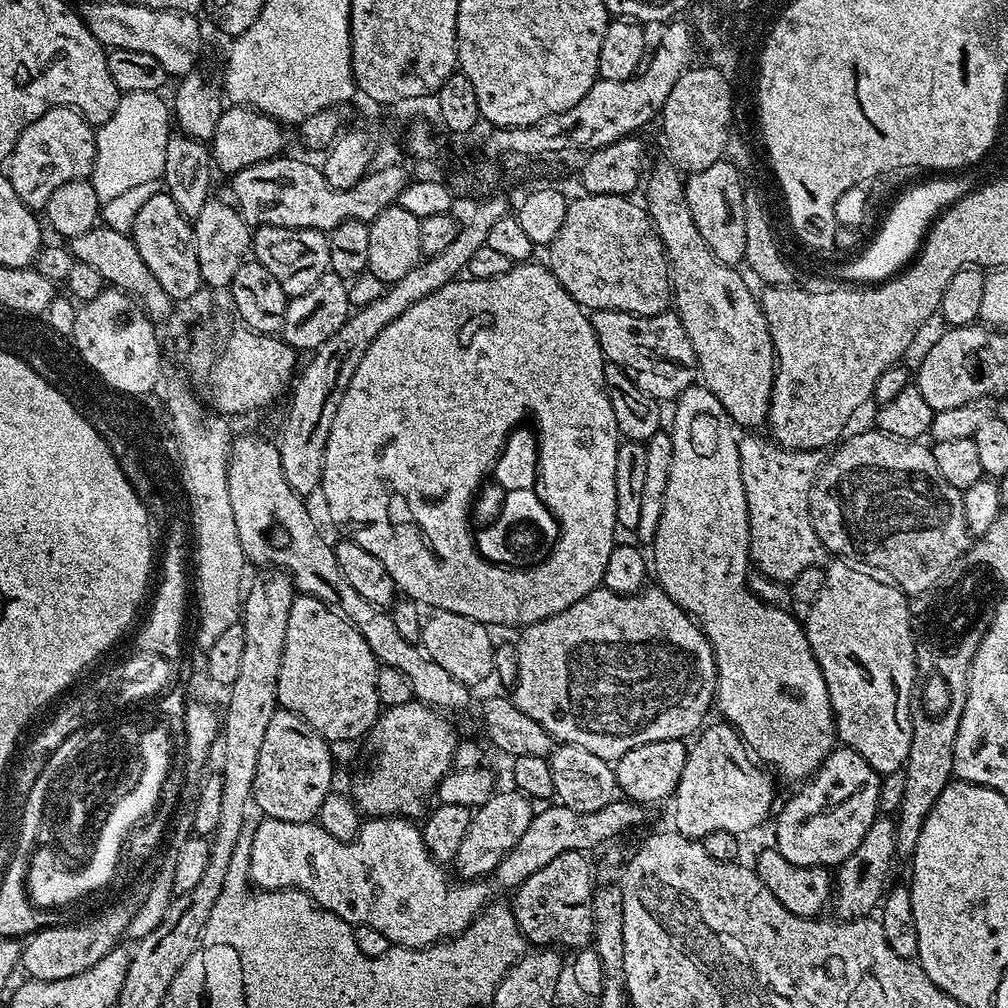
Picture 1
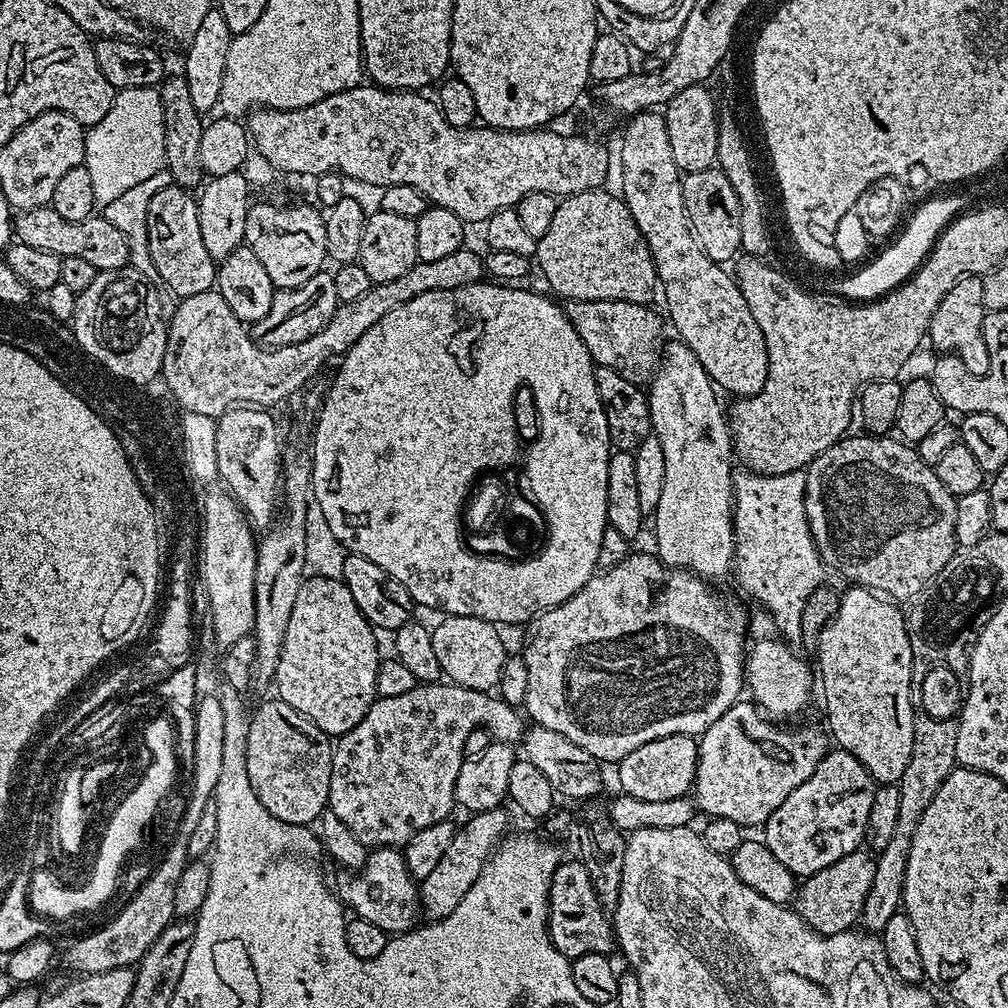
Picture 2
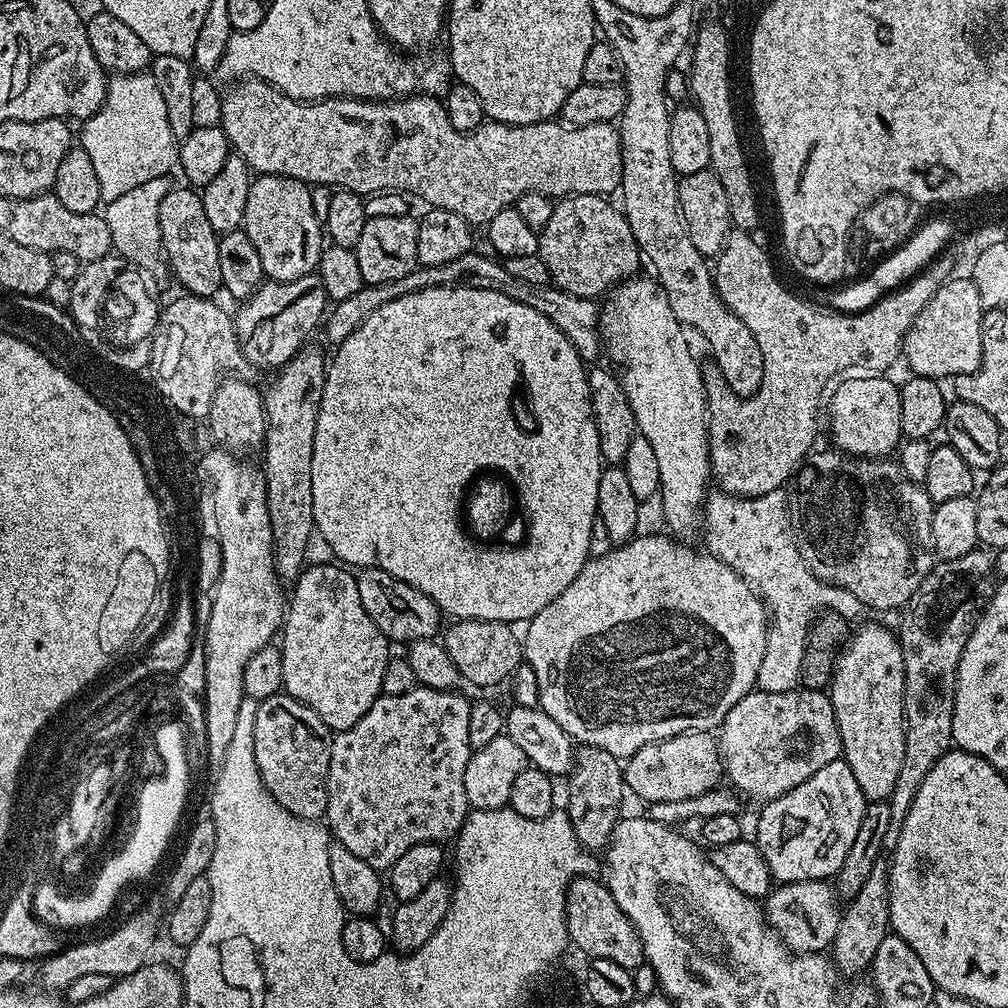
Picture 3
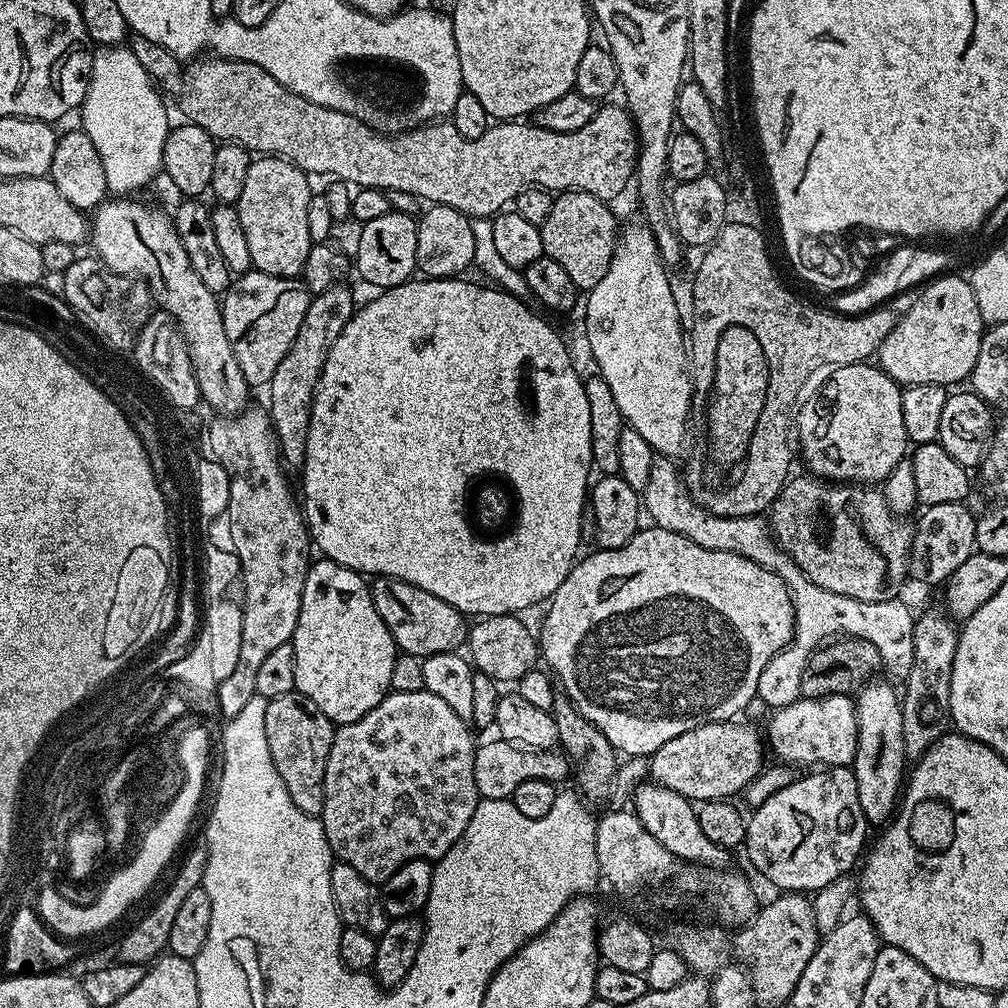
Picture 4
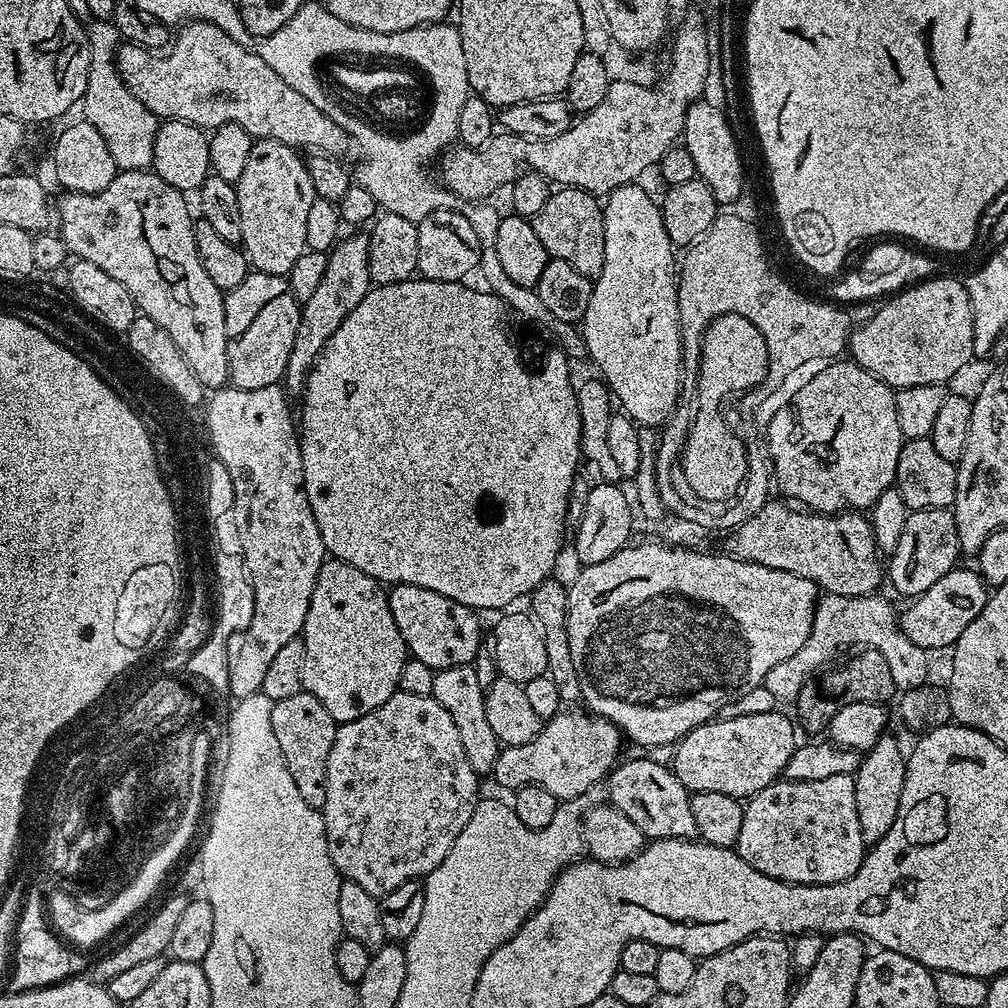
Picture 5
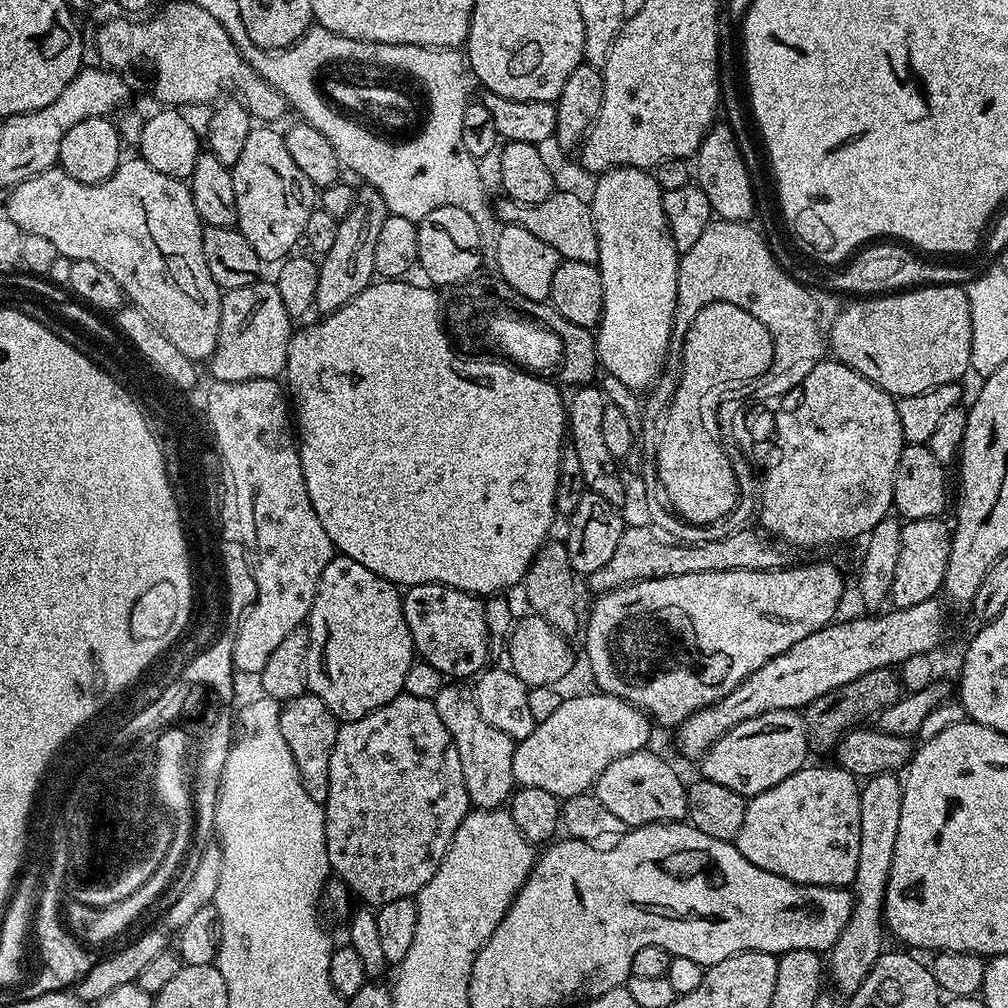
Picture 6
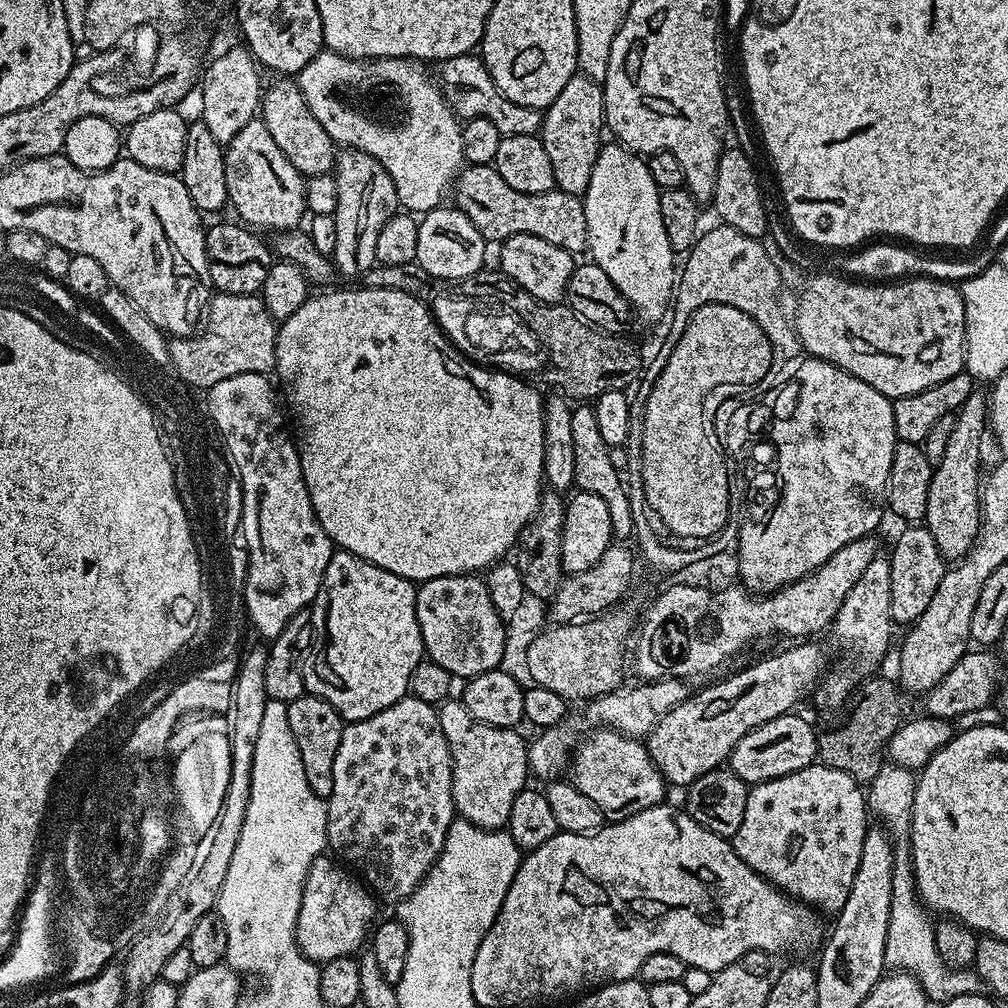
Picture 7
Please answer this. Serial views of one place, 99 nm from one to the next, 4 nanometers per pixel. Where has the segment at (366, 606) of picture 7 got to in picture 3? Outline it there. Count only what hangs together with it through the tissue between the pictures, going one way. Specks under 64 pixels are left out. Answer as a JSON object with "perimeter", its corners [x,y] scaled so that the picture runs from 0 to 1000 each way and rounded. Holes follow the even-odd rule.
{"perimeter":[[[307,559],[292,576],[294,584],[289,584],[284,599],[276,642],[280,649],[281,686],[308,700],[334,727],[355,717],[379,689],[379,668],[387,653],[387,636],[363,609],[359,593],[355,593],[353,571],[344,563],[328,559]]]}

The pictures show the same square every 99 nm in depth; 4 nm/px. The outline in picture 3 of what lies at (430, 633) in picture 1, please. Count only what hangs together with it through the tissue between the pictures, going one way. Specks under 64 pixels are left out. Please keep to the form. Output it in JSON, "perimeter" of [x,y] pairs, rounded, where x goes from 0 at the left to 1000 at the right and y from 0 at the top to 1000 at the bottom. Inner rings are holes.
{"perimeter":[[[458,615],[448,617],[448,619],[438,631],[438,638],[442,646],[446,649],[446,657],[454,661],[457,676],[469,679],[472,683],[488,683],[491,679],[496,679],[505,674],[512,662],[518,658],[518,635],[515,630],[511,631],[509,620],[501,619],[495,615]]]}

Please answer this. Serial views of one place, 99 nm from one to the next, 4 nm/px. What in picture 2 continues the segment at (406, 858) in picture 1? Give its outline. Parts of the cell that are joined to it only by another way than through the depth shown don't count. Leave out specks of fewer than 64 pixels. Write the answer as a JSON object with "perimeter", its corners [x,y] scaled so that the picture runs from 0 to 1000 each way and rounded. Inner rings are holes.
{"perimeter":[[[396,840],[366,844],[365,853],[359,860],[338,871],[335,888],[348,904],[349,901],[353,904],[350,906],[356,912],[371,915],[371,919],[386,927],[404,926],[414,916],[413,909],[418,908],[415,877],[410,873]]]}

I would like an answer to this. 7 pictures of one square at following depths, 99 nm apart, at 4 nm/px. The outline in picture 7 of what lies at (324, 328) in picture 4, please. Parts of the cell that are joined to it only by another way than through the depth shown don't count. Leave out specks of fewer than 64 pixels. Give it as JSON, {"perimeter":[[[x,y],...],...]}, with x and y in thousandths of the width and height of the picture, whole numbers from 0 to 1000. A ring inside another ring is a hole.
{"perimeter":[[[341,147],[334,154],[331,174],[335,181],[332,212],[335,237],[331,240],[328,259],[338,275],[357,276],[373,262],[375,232],[379,232],[379,224],[383,224],[383,220],[395,209],[391,181],[377,161],[354,147]]]}

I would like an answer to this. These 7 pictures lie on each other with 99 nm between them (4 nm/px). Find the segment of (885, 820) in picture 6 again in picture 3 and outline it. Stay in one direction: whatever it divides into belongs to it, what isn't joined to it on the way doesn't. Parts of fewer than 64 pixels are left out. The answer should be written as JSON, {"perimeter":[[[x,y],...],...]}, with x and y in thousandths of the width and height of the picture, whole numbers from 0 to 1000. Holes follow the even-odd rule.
{"perimeter":[[[861,619],[842,630],[839,642],[830,650],[825,665],[823,691],[834,730],[835,752],[843,764],[847,764],[851,784],[855,784],[858,795],[880,795],[887,784],[887,776],[891,776],[897,747],[897,654],[886,624],[884,627],[873,619]]]}

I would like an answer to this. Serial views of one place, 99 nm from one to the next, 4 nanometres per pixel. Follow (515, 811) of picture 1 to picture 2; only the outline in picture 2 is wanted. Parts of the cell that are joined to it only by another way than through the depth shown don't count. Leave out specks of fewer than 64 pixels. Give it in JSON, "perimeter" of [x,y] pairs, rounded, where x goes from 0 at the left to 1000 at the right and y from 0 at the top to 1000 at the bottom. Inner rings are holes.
{"perimeter":[[[499,801],[486,805],[469,807],[462,817],[456,817],[450,827],[450,835],[446,835],[442,847],[438,847],[435,859],[423,867],[421,873],[416,874],[417,904],[426,914],[441,913],[450,907],[454,895],[462,891],[462,883],[474,875],[474,867],[482,859],[485,849],[492,844],[494,834],[501,828],[504,819],[504,810]]]}

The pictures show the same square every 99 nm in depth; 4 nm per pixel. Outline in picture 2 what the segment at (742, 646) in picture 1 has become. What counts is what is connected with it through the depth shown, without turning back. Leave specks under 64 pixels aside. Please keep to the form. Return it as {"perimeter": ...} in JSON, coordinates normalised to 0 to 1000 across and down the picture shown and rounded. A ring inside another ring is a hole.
{"perimeter":[[[677,339],[660,340],[655,354],[655,364],[641,385],[645,403],[647,432],[657,438],[661,454],[661,482],[657,482],[657,494],[649,509],[651,515],[650,551],[665,563],[678,563],[689,571],[697,571],[710,577],[713,571],[723,570],[728,560],[726,535],[726,501],[728,499],[728,445],[724,430],[724,417],[710,398],[712,392],[706,377],[700,371],[696,359]],[[754,635],[750,640],[743,642],[740,647],[740,658],[738,661],[738,669],[740,672],[741,686],[746,686],[745,693],[749,695],[751,699],[767,715],[778,716],[781,710],[790,710],[798,701],[802,698],[802,693],[806,690],[806,675],[808,679],[808,671],[802,668],[802,663],[785,647],[783,640],[778,637],[769,639],[766,635]]]}

